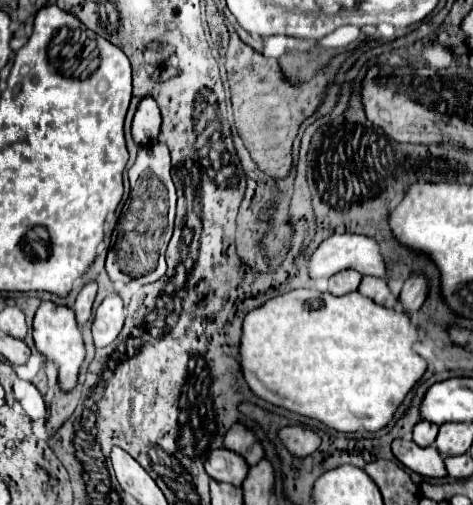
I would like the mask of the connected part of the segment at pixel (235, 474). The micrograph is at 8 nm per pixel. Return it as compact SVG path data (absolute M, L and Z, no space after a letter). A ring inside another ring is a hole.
M226 449L212 451L204 465L206 465L206 473L210 479L230 483L230 485L240 485L248 473L244 459Z

